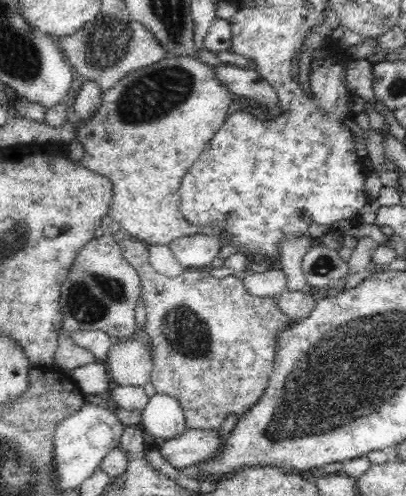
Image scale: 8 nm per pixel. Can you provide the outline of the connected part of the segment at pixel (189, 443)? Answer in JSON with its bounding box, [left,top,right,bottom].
[157,430,225,471]

